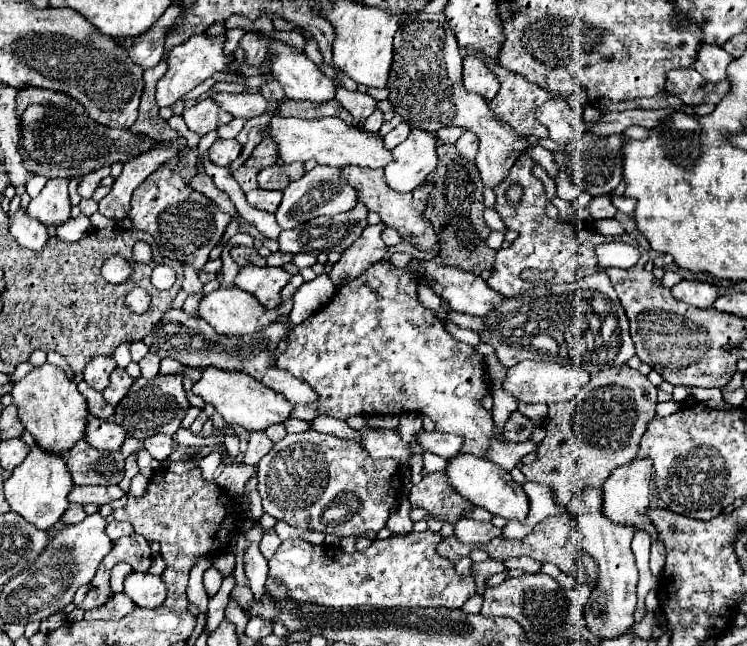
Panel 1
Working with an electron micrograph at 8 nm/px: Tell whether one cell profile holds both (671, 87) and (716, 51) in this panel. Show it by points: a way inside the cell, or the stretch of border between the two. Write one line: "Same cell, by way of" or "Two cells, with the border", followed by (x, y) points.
Two cells, with the border (693, 67), (696, 68), (696, 71), (702, 77), (706, 78), (706, 81), (711, 81), (712, 83), (719, 83), (728, 78)

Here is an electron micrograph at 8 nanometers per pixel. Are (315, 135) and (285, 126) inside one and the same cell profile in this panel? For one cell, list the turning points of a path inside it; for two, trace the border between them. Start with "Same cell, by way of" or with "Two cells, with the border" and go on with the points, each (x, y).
Same cell, by way of (300, 130)

